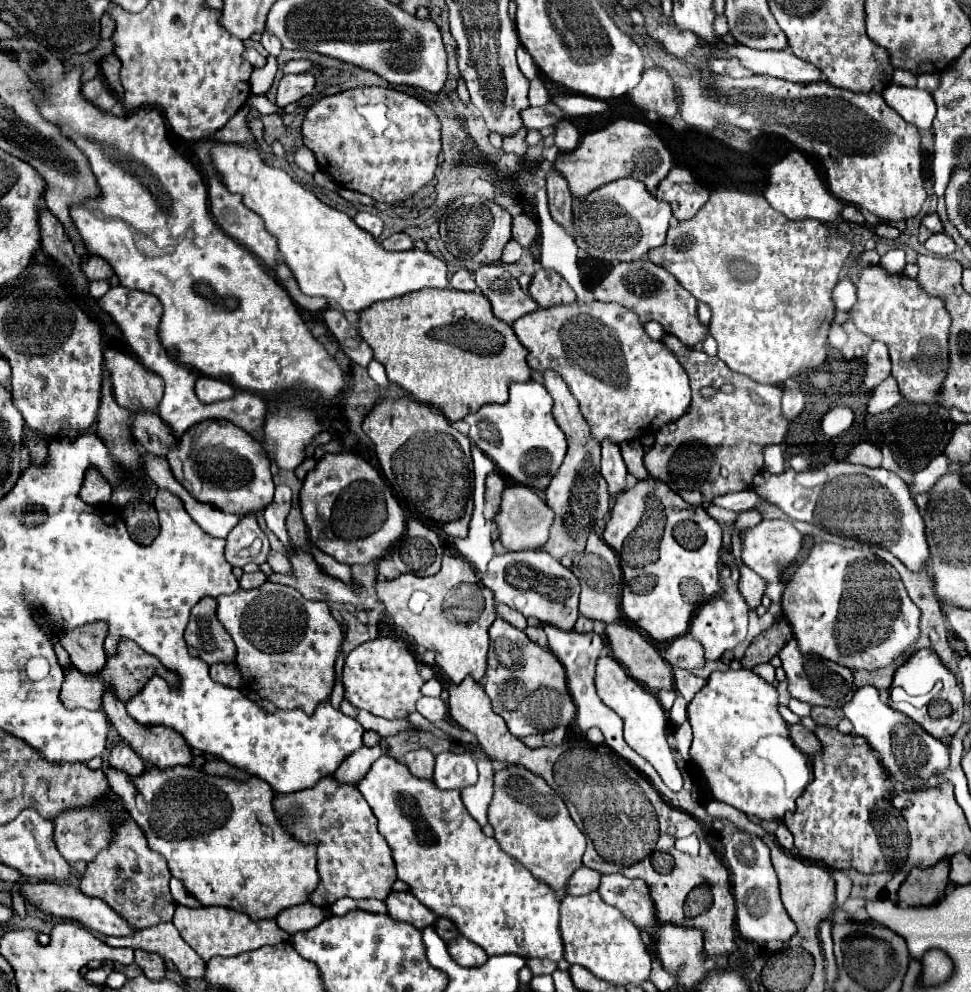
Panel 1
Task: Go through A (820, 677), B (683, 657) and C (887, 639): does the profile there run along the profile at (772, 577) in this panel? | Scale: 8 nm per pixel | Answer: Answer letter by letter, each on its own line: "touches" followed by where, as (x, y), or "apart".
A: apart
B: apart
C: touches (782, 592)

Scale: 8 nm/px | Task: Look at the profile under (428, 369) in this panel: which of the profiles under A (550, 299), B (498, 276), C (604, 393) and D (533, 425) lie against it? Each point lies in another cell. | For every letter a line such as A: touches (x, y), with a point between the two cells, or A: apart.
A: apart
B: touches (492, 309)
C: touches (522, 345)
D: touches (499, 403)

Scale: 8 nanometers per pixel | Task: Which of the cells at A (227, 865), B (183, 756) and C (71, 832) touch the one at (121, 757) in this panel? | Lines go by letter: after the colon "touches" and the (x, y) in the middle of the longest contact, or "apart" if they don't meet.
A: touches (126, 774)
B: touches (135, 751)
C: apart

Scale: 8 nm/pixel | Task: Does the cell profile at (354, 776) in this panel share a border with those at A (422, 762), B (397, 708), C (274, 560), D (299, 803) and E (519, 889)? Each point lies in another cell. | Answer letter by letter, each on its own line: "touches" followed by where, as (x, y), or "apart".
A: apart
B: apart
C: apart
D: touches (342, 783)
E: touches (364, 776)

